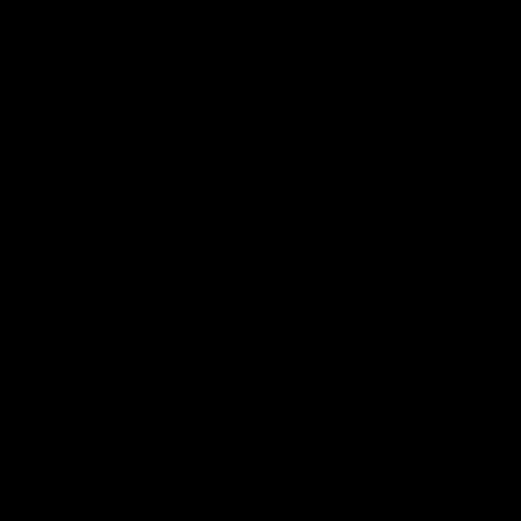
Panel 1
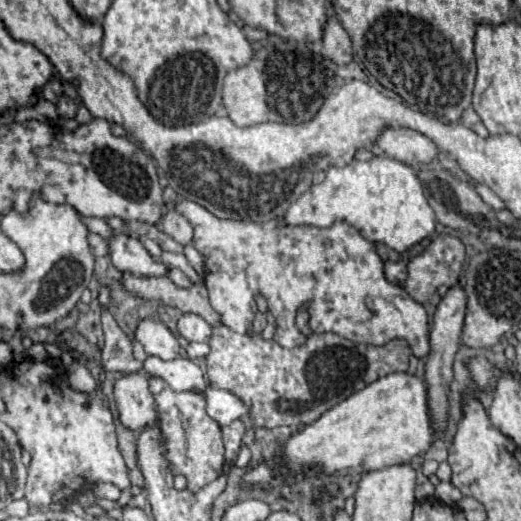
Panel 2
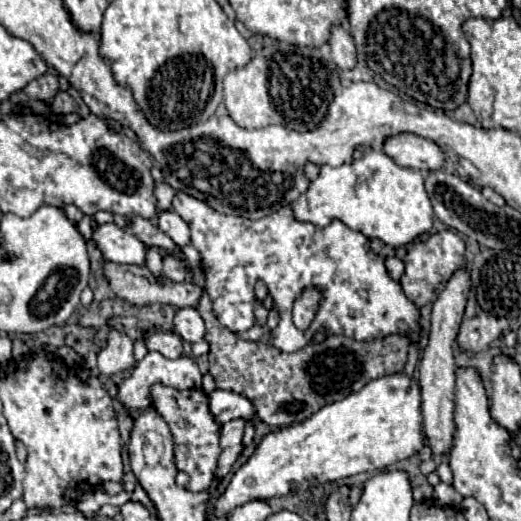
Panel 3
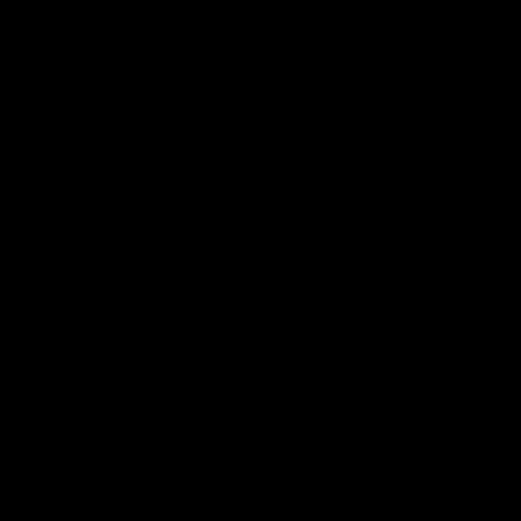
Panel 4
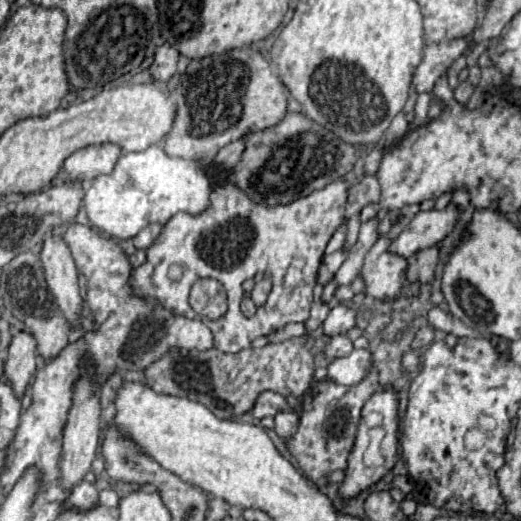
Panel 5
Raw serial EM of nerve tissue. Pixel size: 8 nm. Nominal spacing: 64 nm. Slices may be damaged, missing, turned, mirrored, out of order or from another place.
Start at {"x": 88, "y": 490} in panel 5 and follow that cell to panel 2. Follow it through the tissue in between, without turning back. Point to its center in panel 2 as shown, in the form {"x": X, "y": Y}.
{"x": 450, "y": 495}

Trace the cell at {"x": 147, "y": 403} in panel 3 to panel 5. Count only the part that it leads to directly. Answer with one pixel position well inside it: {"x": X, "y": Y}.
{"x": 348, "y": 371}

